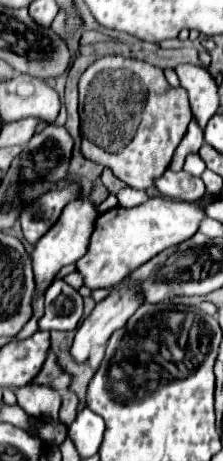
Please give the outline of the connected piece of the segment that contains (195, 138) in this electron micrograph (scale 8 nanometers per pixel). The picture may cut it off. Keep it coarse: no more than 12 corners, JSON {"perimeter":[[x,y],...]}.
{"perimeter":[[191,120],[185,138],[175,150],[171,168],[183,168],[185,154],[199,152],[203,144],[203,130]]}

